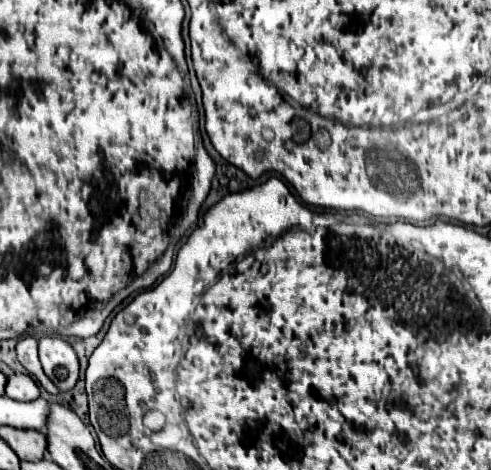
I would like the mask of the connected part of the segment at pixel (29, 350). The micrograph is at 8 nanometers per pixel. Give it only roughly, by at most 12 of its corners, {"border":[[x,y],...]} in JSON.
{"border":[[24,336],[16,344],[20,364],[50,392],[54,382],[44,374],[38,360],[38,340]]}

